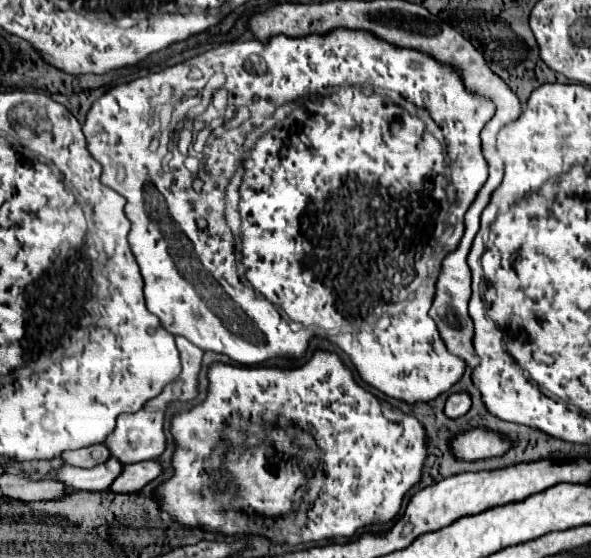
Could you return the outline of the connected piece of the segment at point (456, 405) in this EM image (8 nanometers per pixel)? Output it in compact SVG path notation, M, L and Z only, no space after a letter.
M459 392L459 394L451 394L445 402L445 414L447 418L459 418L463 416L467 410L471 408L471 398L469 394L465 392Z

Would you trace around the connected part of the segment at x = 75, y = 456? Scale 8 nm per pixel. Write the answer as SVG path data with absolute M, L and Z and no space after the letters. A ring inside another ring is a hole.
M93 444L89 448L81 448L81 450L69 450L65 454L61 454L63 462L71 464L71 466L79 466L79 468L93 468L101 462L105 462L109 458L109 450L105 444Z

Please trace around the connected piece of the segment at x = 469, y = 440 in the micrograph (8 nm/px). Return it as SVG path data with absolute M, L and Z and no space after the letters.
M471 430L459 434L451 442L451 450L461 460L481 460L489 456L501 456L505 450L511 448L511 442L505 442L501 434L489 430Z

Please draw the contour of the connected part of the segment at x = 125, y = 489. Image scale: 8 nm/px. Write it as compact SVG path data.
M153 460L127 464L127 466L123 466L123 470L115 478L115 482L109 486L109 490L111 492L119 492L119 494L139 492L143 486L147 486L159 474L161 474L161 466L157 462L153 462Z

